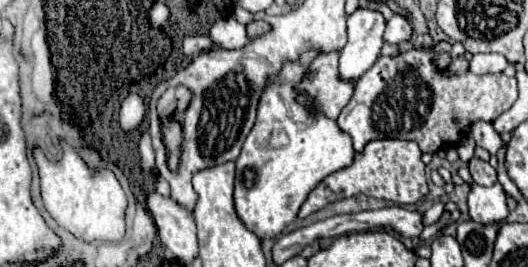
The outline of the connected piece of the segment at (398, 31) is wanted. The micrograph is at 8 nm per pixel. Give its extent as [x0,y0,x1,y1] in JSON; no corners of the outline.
[384,16,412,44]

